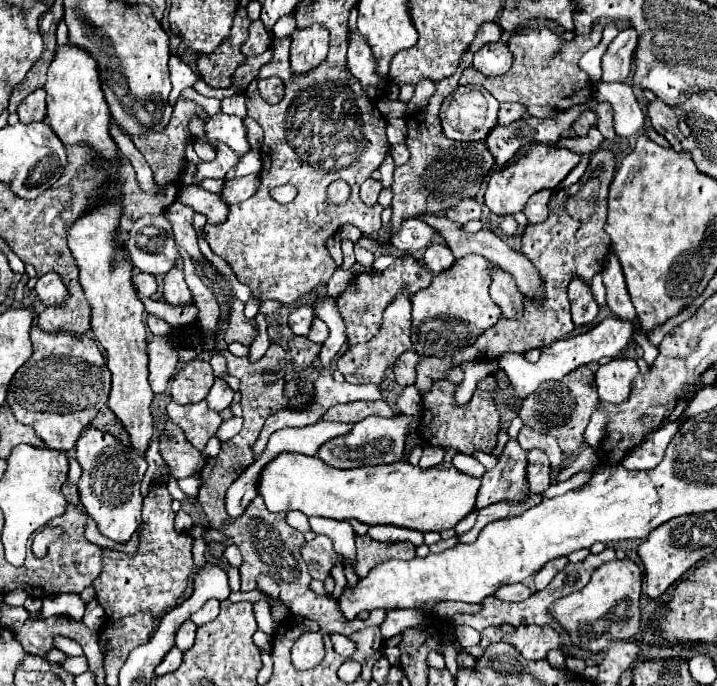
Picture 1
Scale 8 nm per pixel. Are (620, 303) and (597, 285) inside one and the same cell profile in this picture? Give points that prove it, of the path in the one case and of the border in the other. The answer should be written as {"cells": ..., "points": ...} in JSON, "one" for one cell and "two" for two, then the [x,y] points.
{"cells":"two","points":[[602,272],[604,285],[606,286],[606,306]]}

